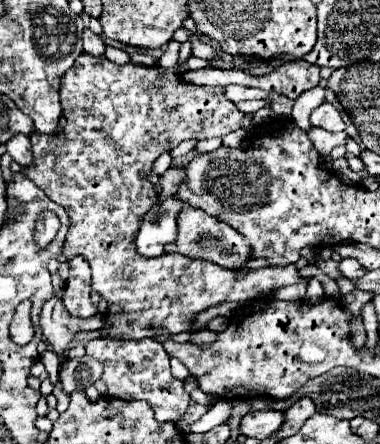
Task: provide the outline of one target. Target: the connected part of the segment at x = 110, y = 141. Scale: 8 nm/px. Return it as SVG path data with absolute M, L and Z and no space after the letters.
M83 52L81 56L77 56L73 68L69 68L61 80L61 106L67 118L63 132L35 132L31 136L35 164L25 168L25 176L29 176L53 202L65 208L71 226L63 244L63 256L67 260L71 260L73 256L83 256L89 262L93 272L91 286L105 300L109 300L105 328L99 330L109 338L153 338L159 328L167 328L169 332L185 332L191 326L191 318L211 306L229 300L247 304L255 300L261 292L271 292L275 288L297 284L303 280L301 276L297 276L295 266L259 268L245 276L237 276L237 272L217 268L217 264L213 262L191 260L181 254L163 254L163 258L137 256L135 236L139 232L143 216L153 206L153 202L157 202L155 186L147 180L147 174L151 174L151 166L157 156L163 150L175 148L179 142L189 138L223 138L237 128L253 128L253 116L239 112L235 104L225 98L221 86L187 84L181 80L183 68L185 64L179 62L175 74L175 70L161 66L119 66L109 62L105 56L91 56Z

